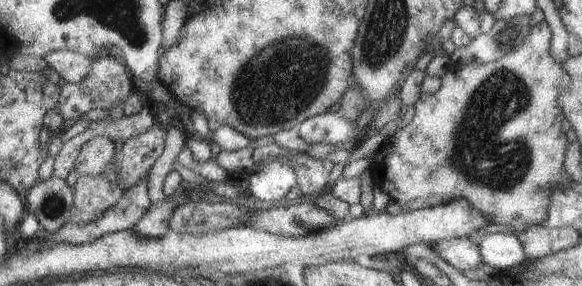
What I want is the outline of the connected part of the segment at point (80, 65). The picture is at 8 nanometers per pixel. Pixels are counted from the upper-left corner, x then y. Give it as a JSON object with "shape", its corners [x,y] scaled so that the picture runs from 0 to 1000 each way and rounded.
{"shape":[[[96,175],[79,185],[74,206],[81,234],[101,262],[105,290],[134,290],[148,269],[158,203],[120,175]]]}

